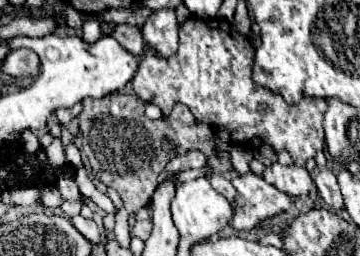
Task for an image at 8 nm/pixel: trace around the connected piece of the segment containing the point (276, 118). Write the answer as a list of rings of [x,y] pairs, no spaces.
[[[187,18],[179,28],[179,50],[171,58],[163,58],[145,48],[131,86],[141,100],[157,104],[165,116],[181,102],[199,122],[229,130],[233,144],[251,148],[269,144],[275,152],[285,148],[297,166],[305,166],[325,144],[323,114],[327,100],[303,98],[299,104],[285,104],[281,96],[251,80],[253,56],[255,48],[251,40],[239,34],[229,22],[223,22],[223,18],[207,22]]]

